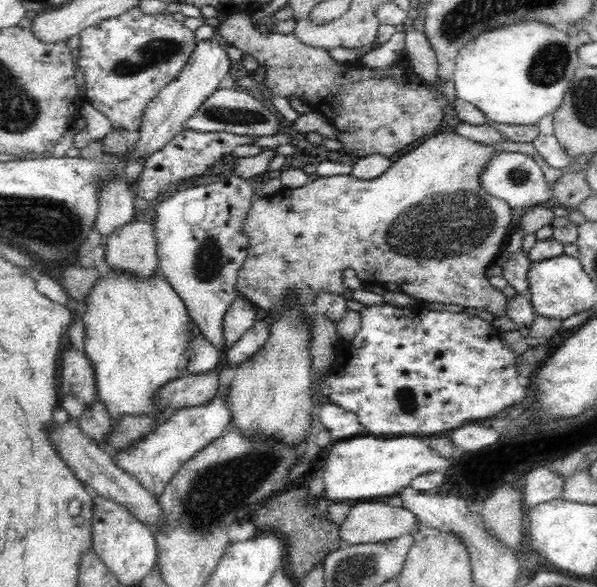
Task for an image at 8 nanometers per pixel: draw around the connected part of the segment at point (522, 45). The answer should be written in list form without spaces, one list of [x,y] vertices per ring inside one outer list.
[[[518,24],[470,40],[456,57],[453,73],[456,99],[479,108],[486,121],[513,126],[537,126],[563,102],[579,65],[578,44],[544,24]]]

